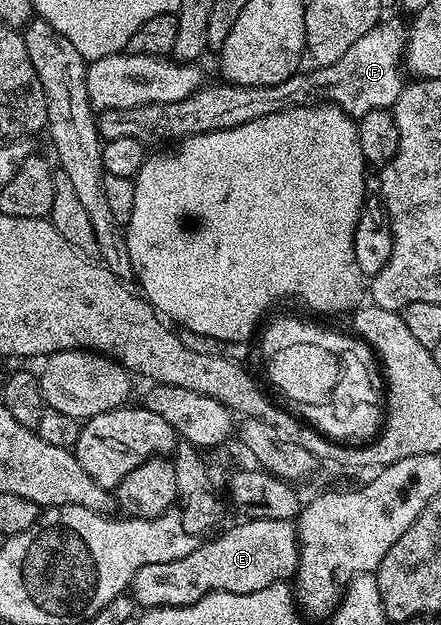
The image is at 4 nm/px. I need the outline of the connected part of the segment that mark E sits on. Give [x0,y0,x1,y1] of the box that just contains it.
[129,518,299,609]

